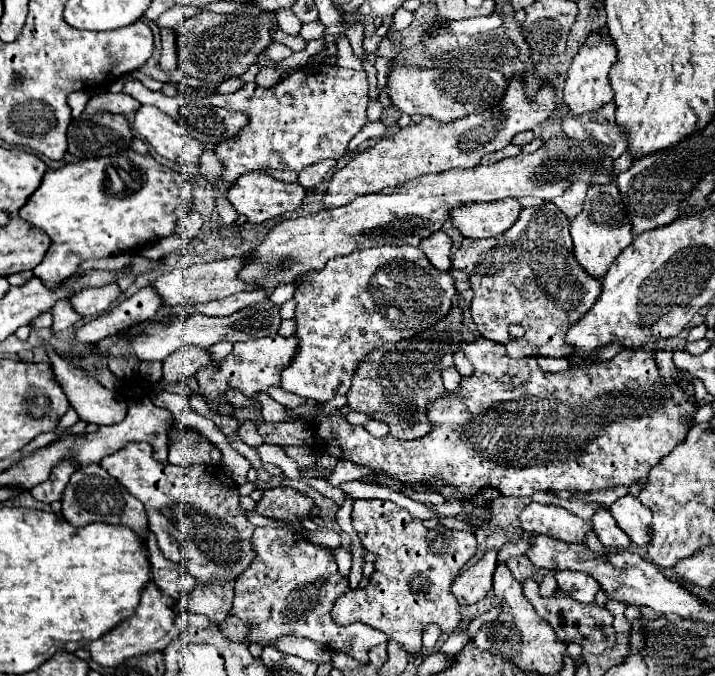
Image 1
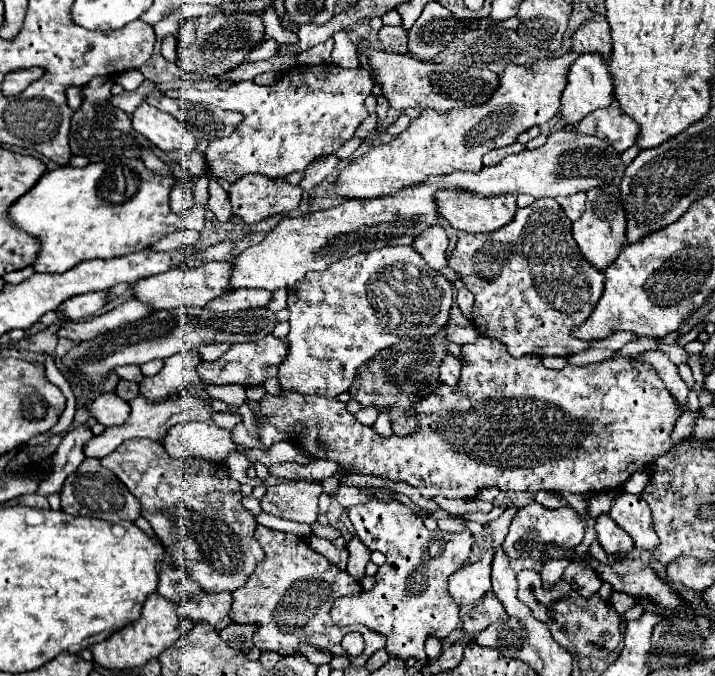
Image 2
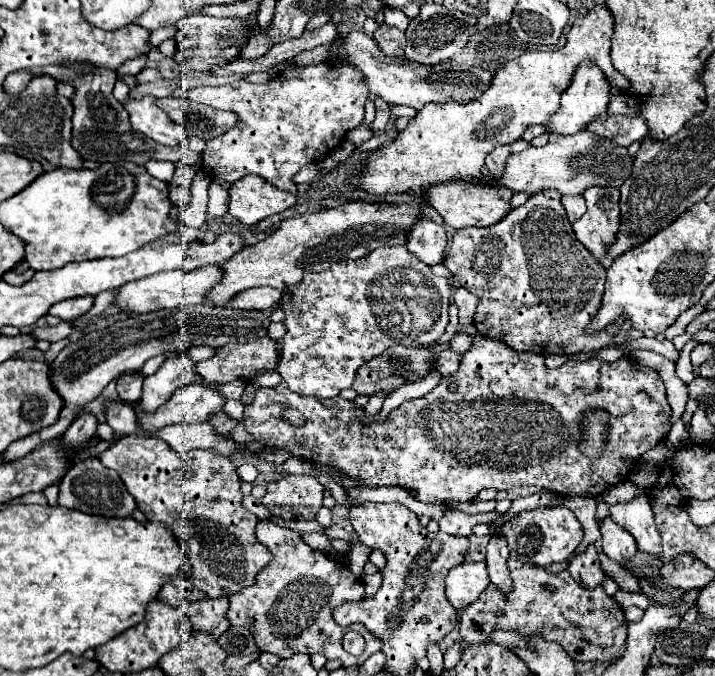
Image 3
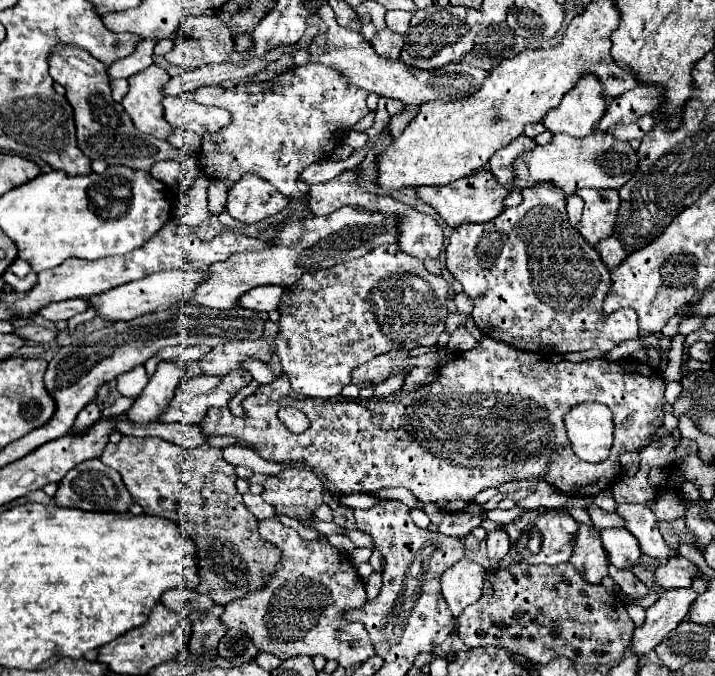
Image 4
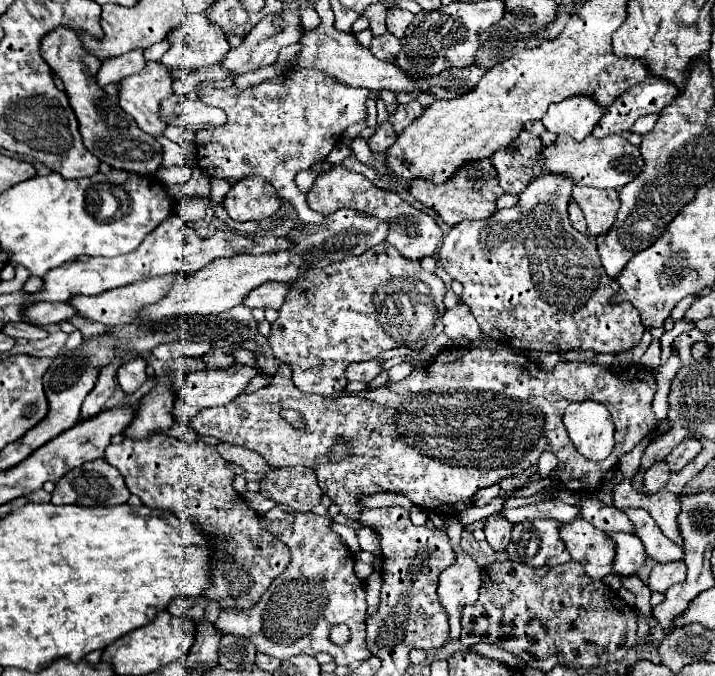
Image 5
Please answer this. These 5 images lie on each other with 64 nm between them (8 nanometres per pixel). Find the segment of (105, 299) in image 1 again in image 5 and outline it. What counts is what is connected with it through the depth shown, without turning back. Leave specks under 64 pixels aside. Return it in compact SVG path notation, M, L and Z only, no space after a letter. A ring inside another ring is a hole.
M40 302L24 308L24 314L32 324L46 326L46 324L58 324L62 320L68 320L76 314L76 308L72 310L68 302Z

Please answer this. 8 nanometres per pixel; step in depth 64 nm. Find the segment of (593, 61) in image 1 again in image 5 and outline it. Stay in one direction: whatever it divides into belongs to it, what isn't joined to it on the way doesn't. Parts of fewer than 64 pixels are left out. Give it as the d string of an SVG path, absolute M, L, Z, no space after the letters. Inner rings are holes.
M570 96L552 104L542 118L546 130L554 134L568 134L574 140L584 140L592 134L604 108L590 96Z

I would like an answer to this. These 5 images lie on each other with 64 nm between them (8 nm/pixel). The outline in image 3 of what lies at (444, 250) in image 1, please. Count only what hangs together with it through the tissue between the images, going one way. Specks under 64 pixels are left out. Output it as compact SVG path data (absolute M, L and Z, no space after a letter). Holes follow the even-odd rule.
M422 218L416 228L412 228L412 234L408 234L408 250L416 254L424 264L434 266L444 262L444 250L446 250L446 232L444 226L432 222L430 218Z

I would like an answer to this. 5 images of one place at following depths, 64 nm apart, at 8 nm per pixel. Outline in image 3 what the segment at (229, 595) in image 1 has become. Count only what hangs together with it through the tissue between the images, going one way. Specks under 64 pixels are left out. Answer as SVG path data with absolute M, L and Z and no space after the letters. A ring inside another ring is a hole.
M222 596L216 600L204 598L204 600L196 600L196 602L188 602L186 616L192 622L194 634L208 632L212 638L220 638L230 626L228 618L226 618L228 604L230 604L228 596Z

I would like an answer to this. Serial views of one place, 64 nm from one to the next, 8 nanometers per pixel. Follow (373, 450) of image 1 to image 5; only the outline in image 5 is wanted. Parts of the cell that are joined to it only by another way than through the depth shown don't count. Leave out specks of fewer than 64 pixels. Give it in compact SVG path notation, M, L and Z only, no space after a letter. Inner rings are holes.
M500 344L498 348L476 346L476 348L450 348L436 356L428 368L416 368L408 378L402 382L387 382L372 390L364 398L362 394L344 394L336 398L306 394L300 392L292 384L292 370L290 366L282 364L268 380L268 384L254 394L240 394L232 404L222 408L206 408L200 412L198 418L190 422L190 426L200 436L214 436L222 442L236 444L258 452L270 466L306 466L318 472L318 484L326 496L340 508L340 512L354 522L360 520L360 510L364 510L356 500L362 494L376 494L376 492L402 492L408 498L424 508L424 510L440 510L438 514L456 516L466 510L472 502L472 496L486 486L498 484L508 476L518 476L524 470L538 464L542 452L554 452L558 458L556 480L570 492L578 494L594 494L596 488L602 484L604 474L618 464L618 458L630 452L640 440L658 426L658 420L652 412L652 398L658 390L654 380L654 370L646 366L628 366L624 374L612 366L592 364L588 362L566 362L560 360L550 372L544 370L540 364L530 360L526 354L516 354L510 346ZM594 400L604 404L616 422L616 446L608 460L604 462L590 462L580 456L562 424L562 416L568 404ZM294 408L298 410L304 420L304 430L294 430L286 420L280 418L280 410ZM296 432L300 434L300 442L304 446L296 448ZM336 438L344 438L352 444L350 456L362 456L364 460L330 460L328 454L336 444Z

